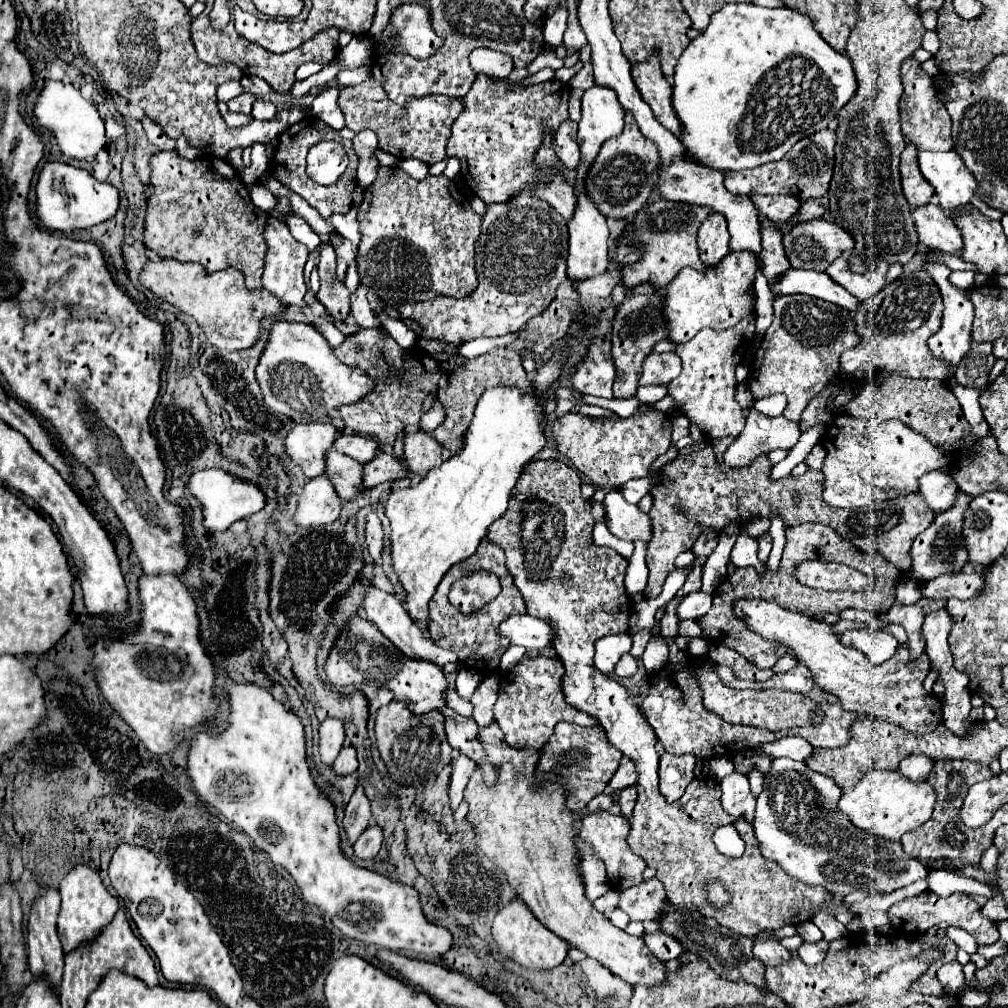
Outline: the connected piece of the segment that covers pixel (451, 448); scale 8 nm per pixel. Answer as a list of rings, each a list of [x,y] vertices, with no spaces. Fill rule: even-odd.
[[[497,349],[489,351],[477,359],[471,361],[471,365],[449,365],[441,367],[441,381],[439,381],[439,401],[445,409],[445,421],[435,429],[433,437],[441,447],[445,447],[451,455],[457,455],[463,449],[463,439],[465,439],[465,429],[469,427],[469,421],[473,419],[473,409],[477,407],[477,397],[489,387],[519,387],[529,393],[531,381],[527,379],[527,373],[521,365],[519,353],[511,349]]]

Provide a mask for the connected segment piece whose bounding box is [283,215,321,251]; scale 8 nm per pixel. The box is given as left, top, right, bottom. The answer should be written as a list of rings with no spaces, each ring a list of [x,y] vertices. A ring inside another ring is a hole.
[[[287,215],[287,217],[283,217],[283,221],[285,221],[285,225],[289,227],[291,235],[293,235],[299,243],[303,243],[305,247],[309,247],[309,251],[313,251],[313,249],[317,249],[317,247],[321,245],[319,235],[313,233],[313,229],[309,229],[309,225],[307,225],[307,221],[305,221],[303,217]]]

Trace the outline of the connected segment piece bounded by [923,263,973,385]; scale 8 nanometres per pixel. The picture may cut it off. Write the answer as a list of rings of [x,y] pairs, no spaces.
[[[925,263],[923,265],[925,271],[929,271],[929,275],[933,277],[933,281],[939,285],[939,291],[943,295],[943,303],[945,303],[945,309],[943,309],[943,323],[939,327],[939,331],[929,337],[927,345],[931,349],[931,353],[941,359],[941,361],[947,361],[951,365],[951,373],[949,377],[945,379],[947,385],[951,385],[951,379],[955,375],[955,367],[961,363],[961,359],[965,357],[965,353],[969,353],[969,345],[971,345],[971,323],[973,323],[973,305],[971,301],[967,299],[965,291],[963,289],[957,289],[949,283],[949,273],[951,269],[947,269],[945,265],[933,265],[933,263]]]

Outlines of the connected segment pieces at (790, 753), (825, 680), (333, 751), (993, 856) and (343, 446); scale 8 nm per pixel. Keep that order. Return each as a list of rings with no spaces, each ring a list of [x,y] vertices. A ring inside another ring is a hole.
[[[785,737],[785,739],[777,739],[773,743],[761,743],[761,745],[757,745],[757,749],[771,759],[791,757],[797,761],[805,761],[813,753],[811,743],[801,737]]]
[[[739,599],[733,603],[733,613],[765,641],[785,645],[799,663],[807,665],[813,683],[827,693],[833,693],[847,711],[889,721],[913,735],[931,733],[943,719],[943,701],[923,689],[923,681],[931,669],[925,653],[915,663],[911,663],[909,651],[905,647],[899,647],[889,661],[873,665],[859,649],[841,645],[839,637],[827,623],[783,609],[777,603],[769,603],[763,599]]]
[[[325,719],[319,727],[319,755],[325,765],[333,765],[335,757],[341,751],[345,733],[339,719]]]
[[[992,845],[985,851],[982,855],[980,866],[985,871],[988,871],[991,874],[995,874],[997,869],[996,861],[999,859],[999,851],[998,849]]]
[[[339,435],[333,443],[333,449],[339,453],[345,453],[347,457],[353,457],[359,463],[367,463],[377,453],[377,443],[369,437],[361,435]]]

